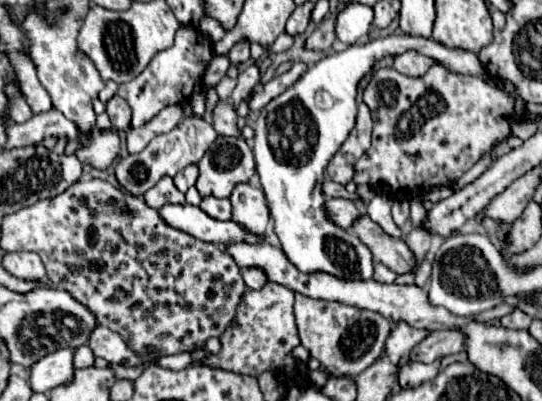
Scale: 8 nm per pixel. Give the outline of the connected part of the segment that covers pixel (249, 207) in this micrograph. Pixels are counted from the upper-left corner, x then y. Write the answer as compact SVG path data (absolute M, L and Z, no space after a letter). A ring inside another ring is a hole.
M237 184L229 200L233 206L233 222L251 234L263 236L269 224L269 210L261 188L255 188L251 184Z

